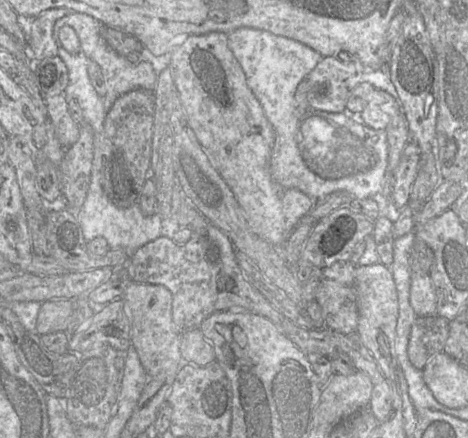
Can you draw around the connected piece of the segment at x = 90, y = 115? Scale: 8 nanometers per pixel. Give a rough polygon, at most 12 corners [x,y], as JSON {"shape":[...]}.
{"shape":[[59,39],[58,56],[68,69],[66,98],[74,98],[84,122],[103,129],[106,108],[88,76],[89,58],[72,54]]}

